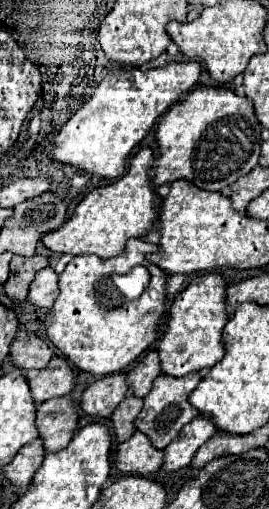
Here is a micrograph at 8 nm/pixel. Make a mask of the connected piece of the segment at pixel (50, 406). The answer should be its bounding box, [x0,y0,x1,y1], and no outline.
[37,396,79,452]

